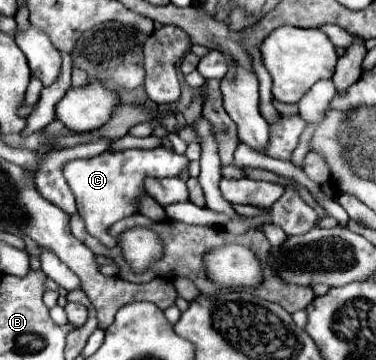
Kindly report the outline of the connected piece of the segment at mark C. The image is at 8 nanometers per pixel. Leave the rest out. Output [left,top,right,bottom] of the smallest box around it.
[63,145,187,247]

